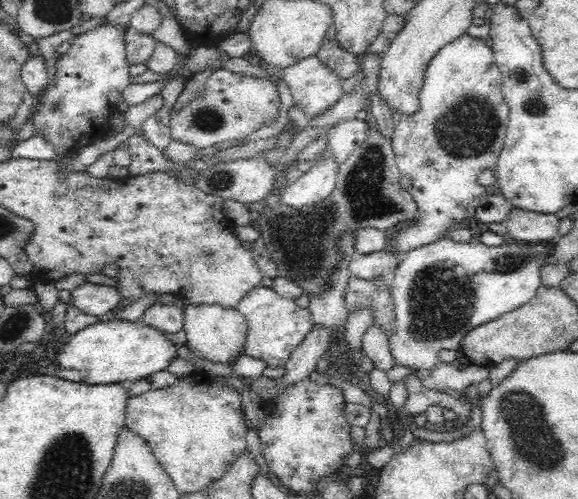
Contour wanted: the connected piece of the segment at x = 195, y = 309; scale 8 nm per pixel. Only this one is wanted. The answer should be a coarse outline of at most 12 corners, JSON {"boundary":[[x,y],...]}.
{"boundary":[[188,304],[182,330],[189,352],[235,361],[248,339],[236,308]]}

